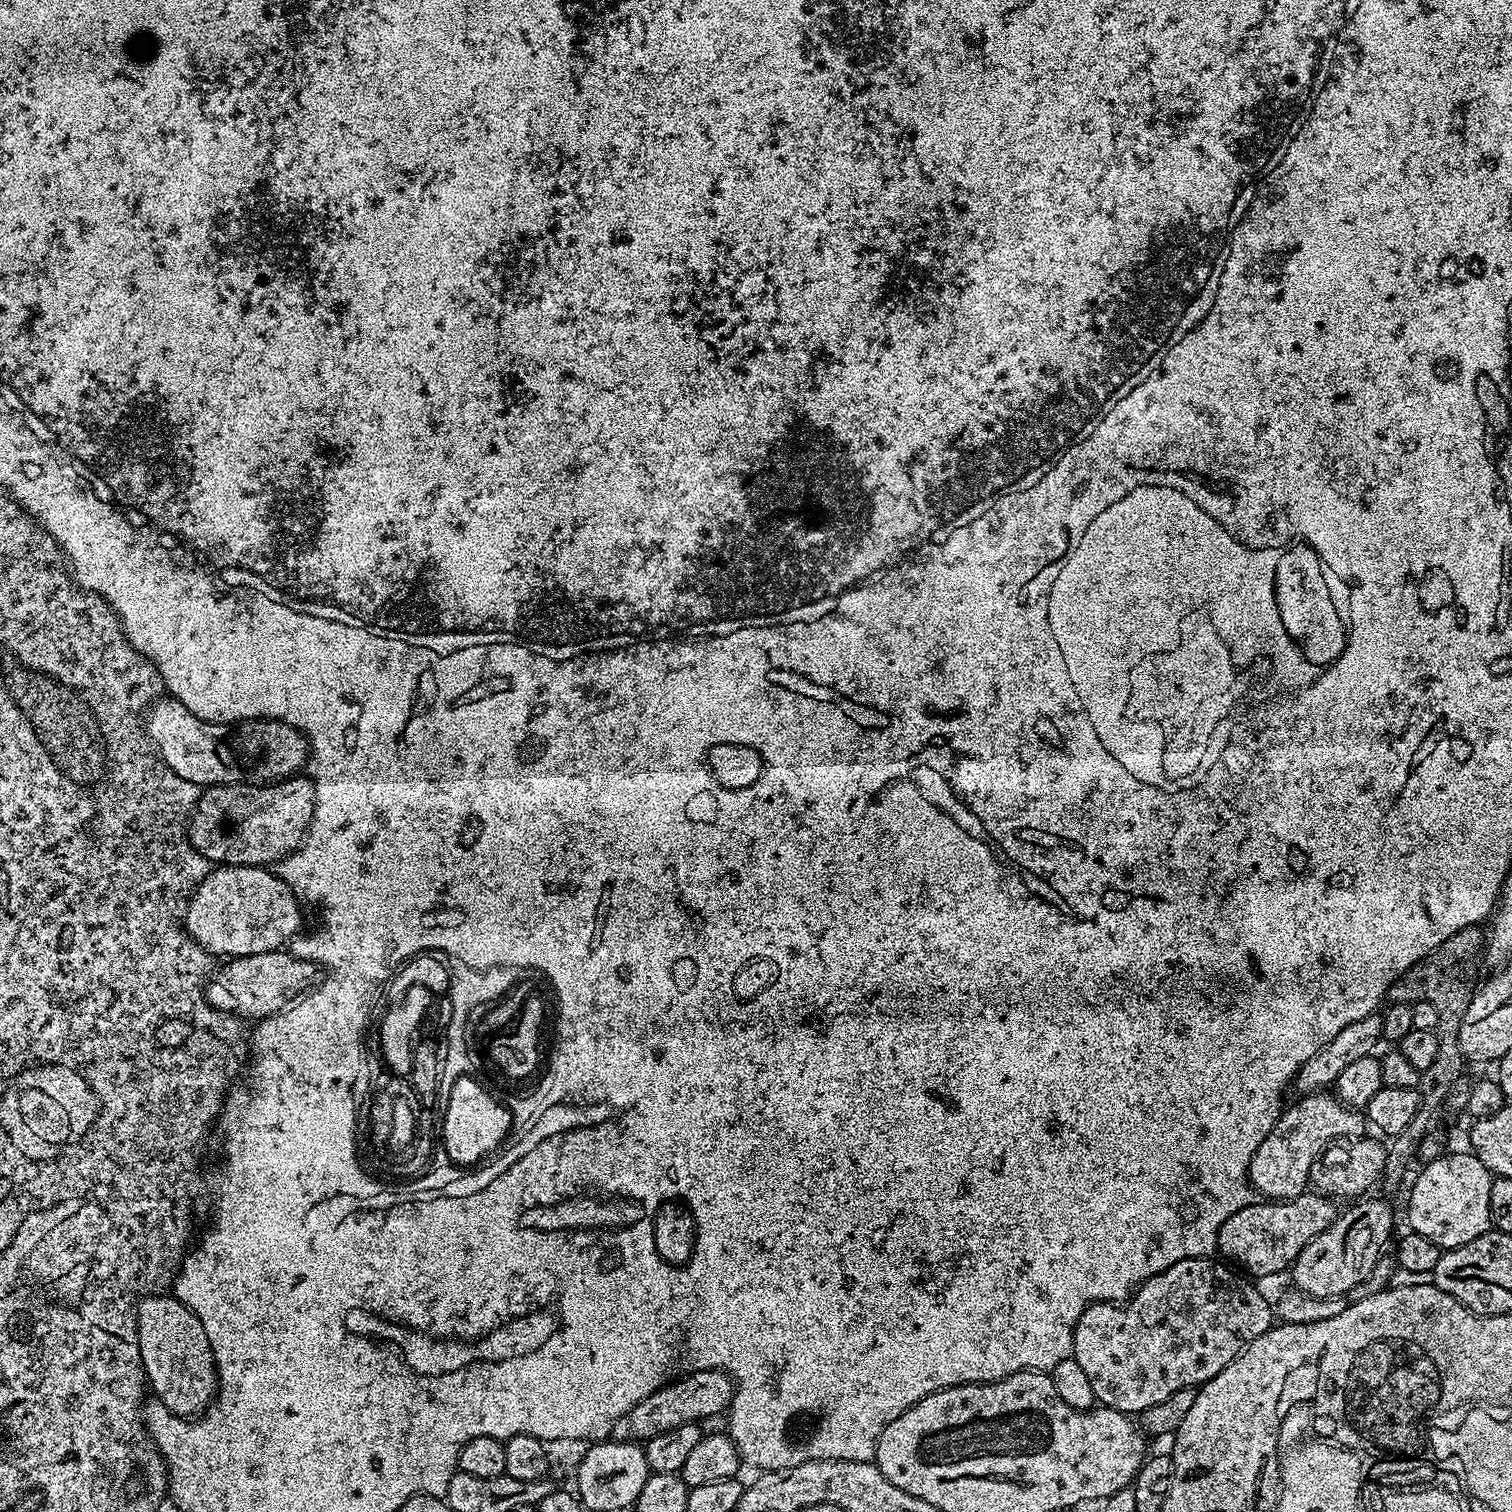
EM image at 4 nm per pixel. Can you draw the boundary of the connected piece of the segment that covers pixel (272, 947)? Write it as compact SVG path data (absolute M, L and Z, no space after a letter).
M226 864L213 867L201 879L186 901L182 923L188 935L213 957L235 958L275 952L295 940L304 924L300 908L301 901L275 871L254 864Z

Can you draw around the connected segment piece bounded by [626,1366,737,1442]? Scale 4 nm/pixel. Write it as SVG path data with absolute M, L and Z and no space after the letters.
M709 1366L701 1372L689 1372L665 1383L663 1388L657 1388L649 1396L642 1396L638 1406L628 1411L626 1425L637 1436L633 1436L637 1441L646 1442L666 1430L674 1430L674 1426L705 1422L719 1412L720 1415L727 1413L736 1389L732 1377L720 1372L715 1366Z

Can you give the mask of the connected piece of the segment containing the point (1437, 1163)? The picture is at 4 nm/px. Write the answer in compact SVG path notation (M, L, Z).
M1447 1156L1427 1161L1417 1174L1408 1198L1408 1225L1413 1232L1430 1238L1442 1250L1474 1242L1476 1236L1492 1228L1490 1186L1492 1173L1478 1163L1475 1156Z

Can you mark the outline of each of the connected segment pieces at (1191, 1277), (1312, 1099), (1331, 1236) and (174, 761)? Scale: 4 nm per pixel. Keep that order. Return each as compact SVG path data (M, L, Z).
M1212 1258L1174 1262L1174 1266L1140 1285L1127 1300L1091 1304L1078 1318L1070 1352L1082 1366L1103 1407L1125 1414L1143 1414L1150 1406L1166 1402L1170 1394L1178 1394L1178 1390L1199 1389L1254 1338L1273 1327L1273 1305L1251 1284L1253 1281L1243 1275L1235 1276L1227 1263L1215 1264L1208 1259Z
M1331 1091L1309 1092L1296 1099L1300 1100L1294 1101L1289 1108L1287 1105L1274 1122L1270 1134L1262 1138L1262 1146L1254 1150L1254 1158L1250 1158L1246 1173L1247 1183L1253 1189L1256 1187L1261 1192L1259 1195L1269 1201L1285 1202L1302 1195L1310 1184L1311 1166L1332 1146L1330 1144L1343 1136L1360 1138L1365 1135L1365 1113L1349 1107Z
M1368 1199L1353 1203L1353 1208L1345 1212L1343 1209L1333 1224L1298 1254L1290 1267L1292 1280L1296 1283L1293 1284L1295 1291L1323 1300L1332 1296L1347 1297L1351 1288L1352 1291L1359 1289L1364 1279L1372 1273L1392 1232L1392 1208L1384 1200Z
M164 694L152 701L142 728L157 757L170 766L170 770L178 774L180 780L194 782L198 786L237 783L232 760L224 748L225 725L210 724L190 714L180 700Z

